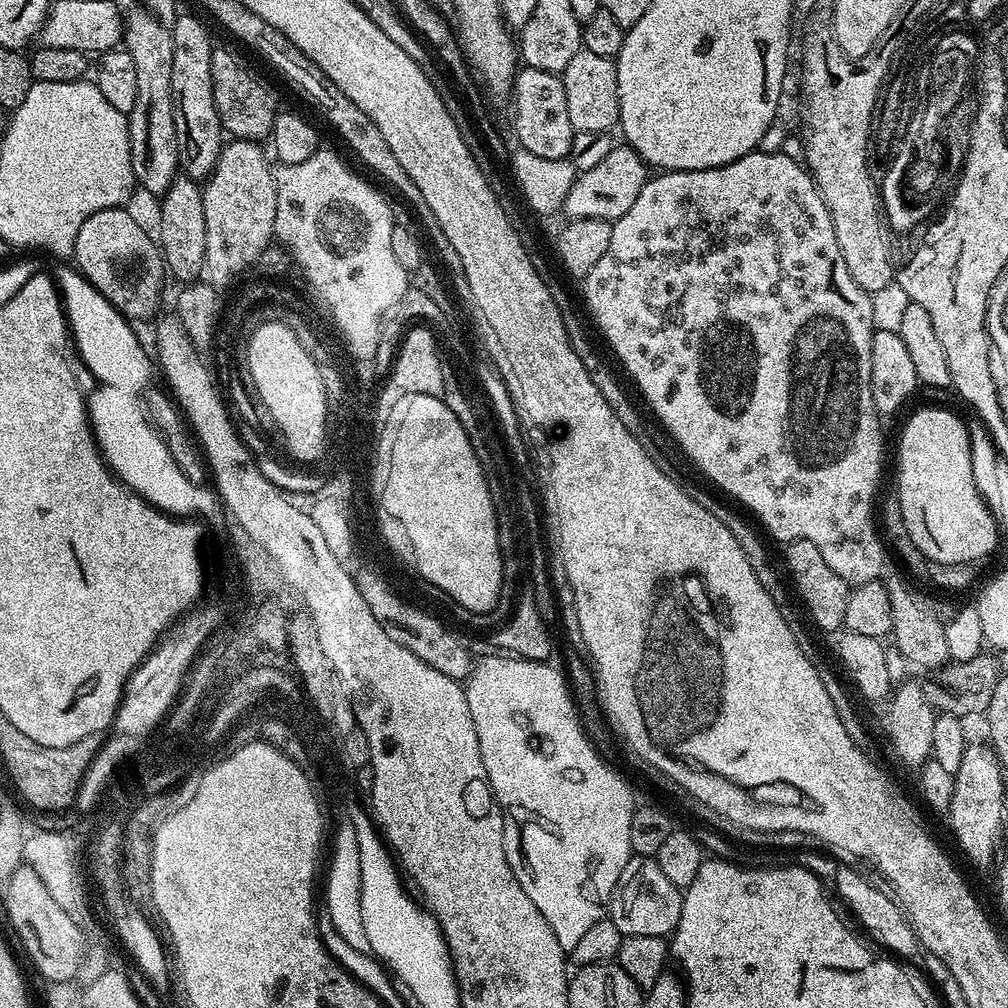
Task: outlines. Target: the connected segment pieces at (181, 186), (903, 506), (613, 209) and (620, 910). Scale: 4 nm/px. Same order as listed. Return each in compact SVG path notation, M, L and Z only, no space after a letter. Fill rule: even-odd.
M183 174L177 175L176 181L164 191L164 195L159 197L158 204L160 204L160 236L158 232L158 243L160 245L160 251L164 253L164 267L172 276L179 282L192 282L197 279L203 273L204 259L206 258L206 210L204 209L204 193L201 185L197 181L191 180L188 176Z
M924 408L921 412L916 412L904 424L904 433L900 436L900 516L904 520L904 528L908 532L908 537L912 539L912 548L921 552L924 560L933 560L943 564L971 564L980 562L983 556L988 556L998 545L998 525L996 519L989 512L980 496L978 486L974 482L974 470L972 469L972 459L970 458L970 438L968 437L968 425L962 419L959 420L952 412L947 412L944 408Z
M617 143L598 162L598 166L590 170L579 173L576 181L570 186L570 194L566 194L563 215L568 218L579 218L581 216L593 216L599 220L615 222L630 210L630 206L638 199L638 194L642 194L642 186L650 178L649 165L637 154L627 143Z
M633 854L626 862L626 870L622 870L622 878L618 878L616 883L610 905L610 918L614 926L618 926L621 937L650 934L668 938L678 926L683 901L683 891L674 886L674 882L666 878L666 874L662 874L662 866L658 866L655 858Z

